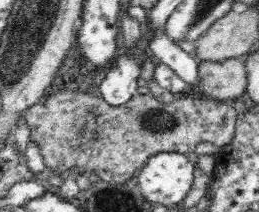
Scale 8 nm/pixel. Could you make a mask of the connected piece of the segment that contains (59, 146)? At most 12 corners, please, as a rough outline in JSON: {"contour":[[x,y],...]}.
{"contour":[[59,91],[27,108],[53,174],[123,183],[164,151],[220,148],[231,102]]}

